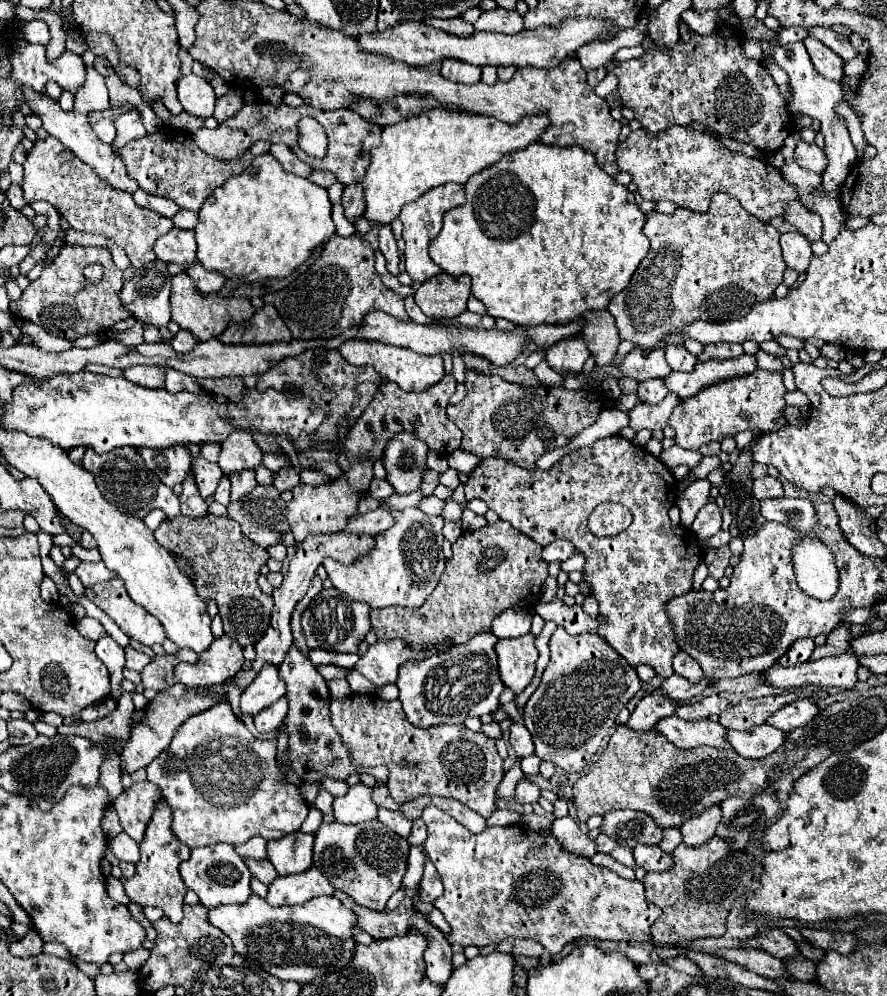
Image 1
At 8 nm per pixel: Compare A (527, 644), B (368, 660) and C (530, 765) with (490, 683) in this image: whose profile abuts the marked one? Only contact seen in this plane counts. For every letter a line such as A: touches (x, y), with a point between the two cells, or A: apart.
A: touches (496, 664)
B: touches (420, 661)
C: apart

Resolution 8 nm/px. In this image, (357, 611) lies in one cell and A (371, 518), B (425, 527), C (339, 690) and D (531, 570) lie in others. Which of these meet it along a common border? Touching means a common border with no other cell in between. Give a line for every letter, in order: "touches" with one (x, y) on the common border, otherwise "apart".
A: apart
B: touches (353, 599)
C: apart
D: touches (370, 619)

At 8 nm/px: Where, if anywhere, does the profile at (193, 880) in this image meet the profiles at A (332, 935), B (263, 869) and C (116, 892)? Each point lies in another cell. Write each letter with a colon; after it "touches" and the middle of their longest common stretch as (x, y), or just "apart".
A: touches (230, 903)
B: touches (247, 867)
C: apart

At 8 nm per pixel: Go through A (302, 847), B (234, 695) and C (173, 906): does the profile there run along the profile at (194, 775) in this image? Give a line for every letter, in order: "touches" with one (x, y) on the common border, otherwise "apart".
A: touches (283, 836)
B: touches (233, 711)
C: touches (171, 824)

